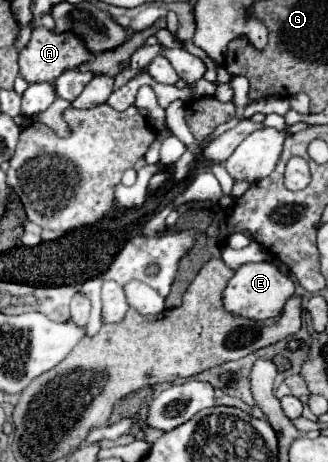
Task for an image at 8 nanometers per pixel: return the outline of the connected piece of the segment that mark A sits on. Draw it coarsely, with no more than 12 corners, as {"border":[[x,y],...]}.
{"border":[[36,26],[20,52],[26,82],[50,82],[92,58],[74,32]]}

